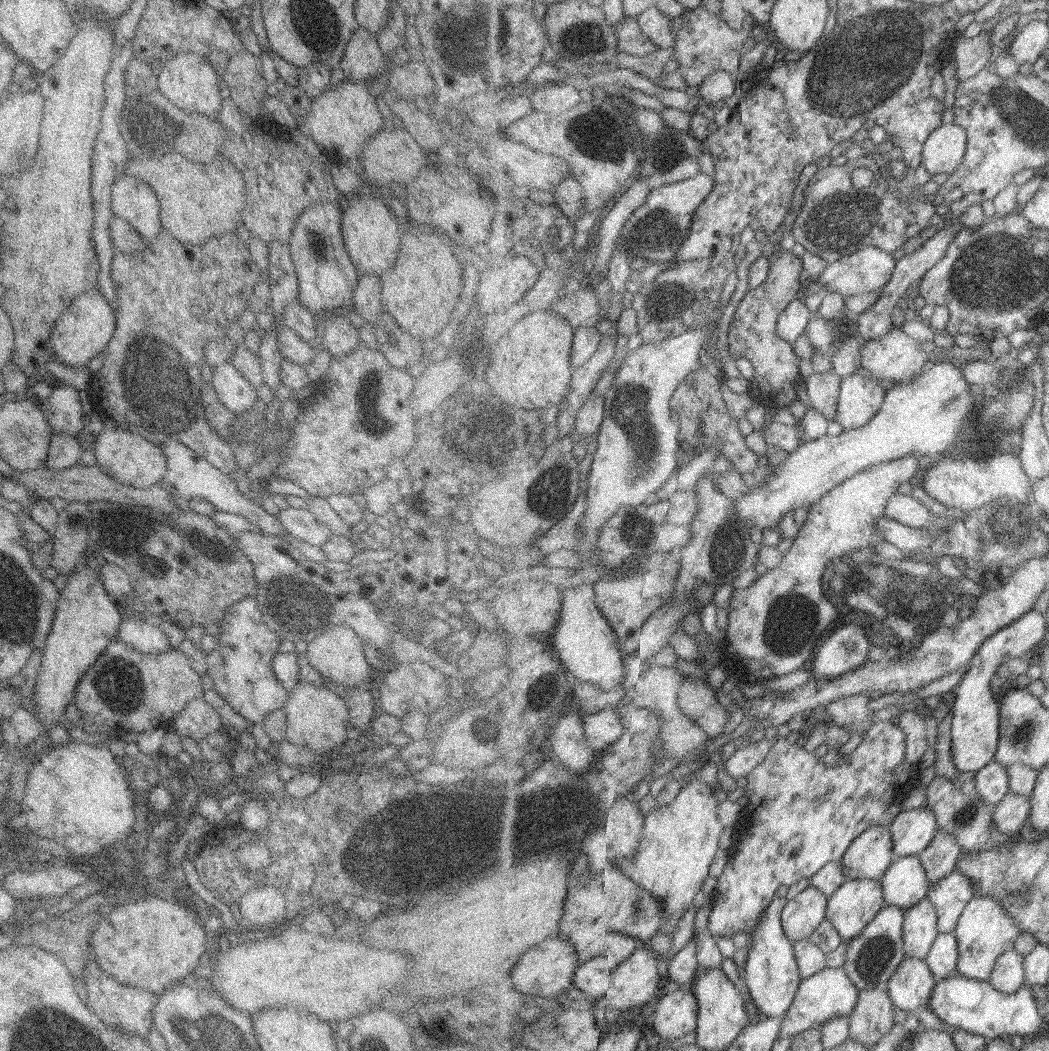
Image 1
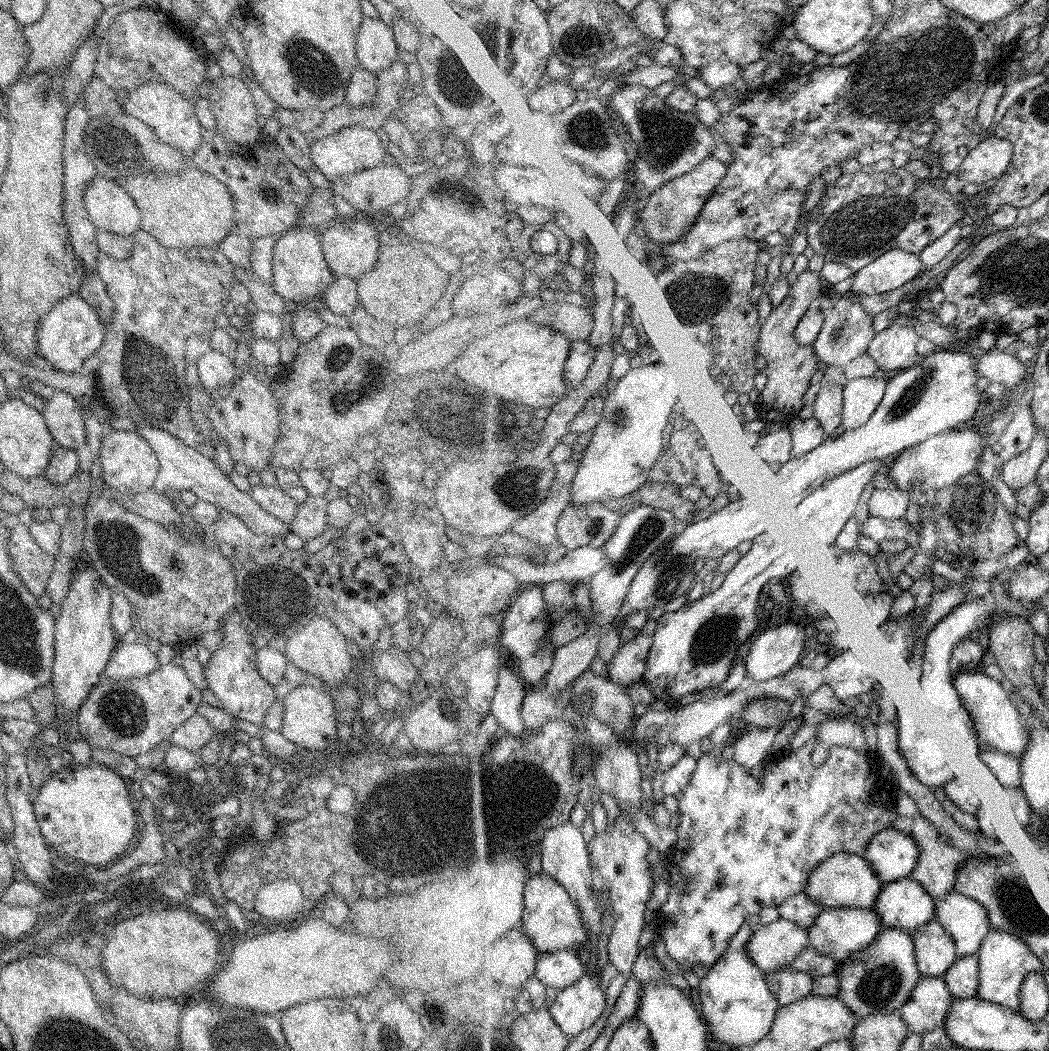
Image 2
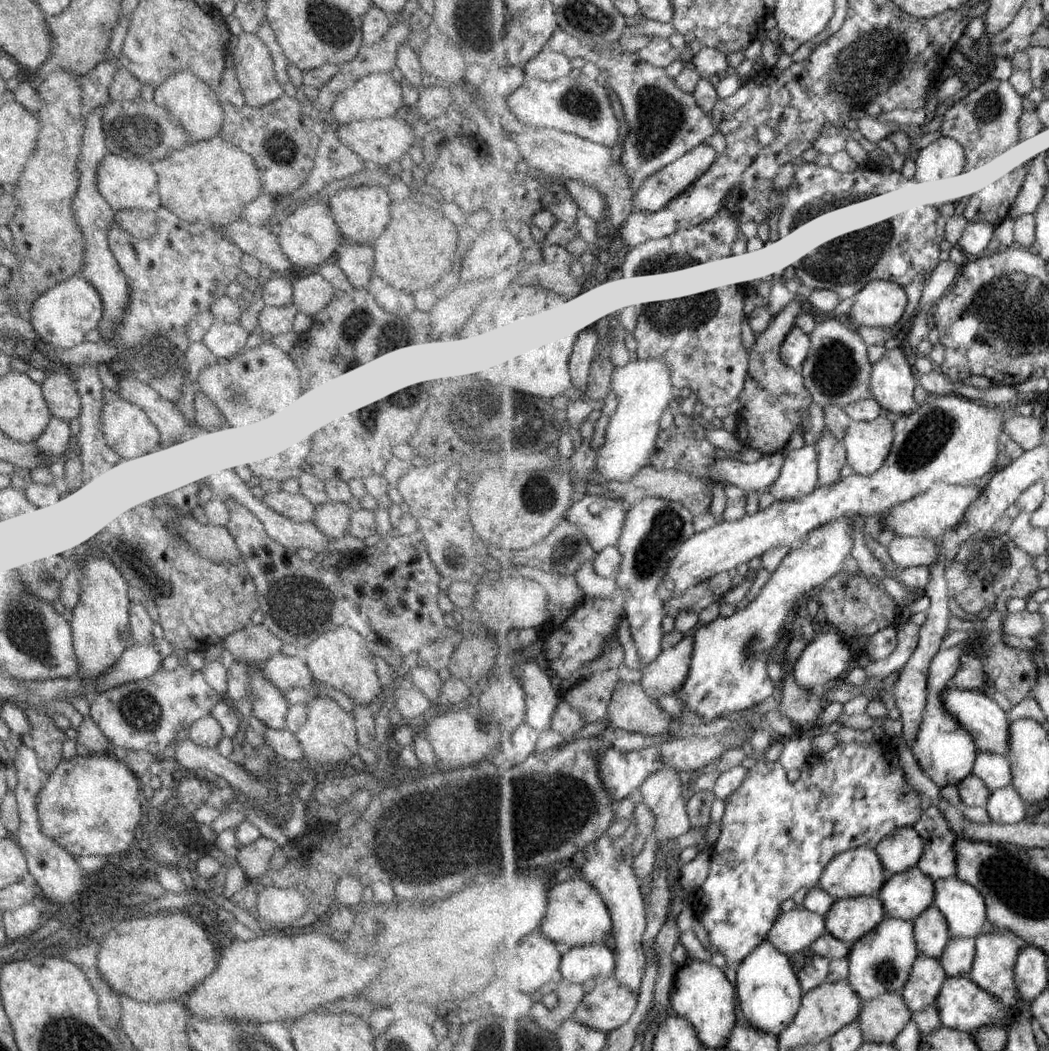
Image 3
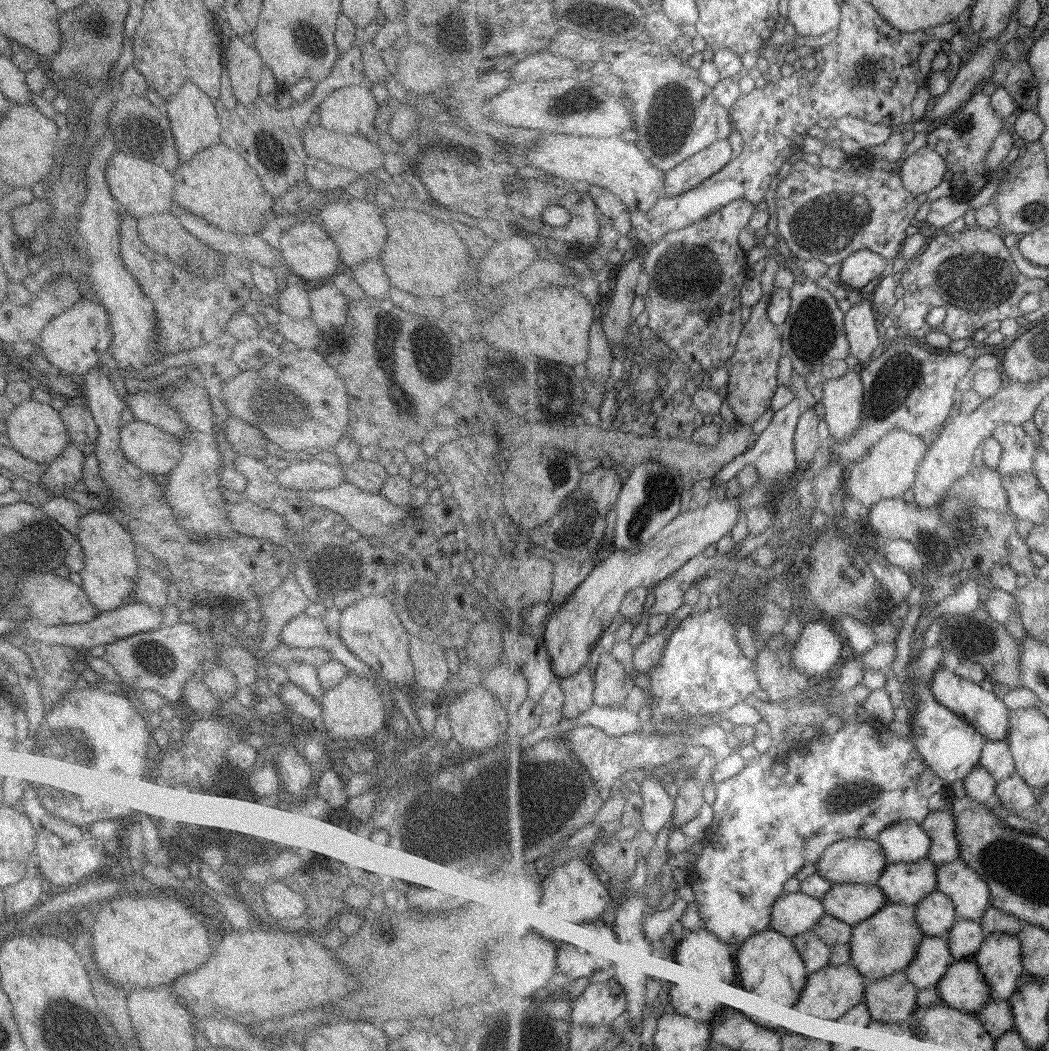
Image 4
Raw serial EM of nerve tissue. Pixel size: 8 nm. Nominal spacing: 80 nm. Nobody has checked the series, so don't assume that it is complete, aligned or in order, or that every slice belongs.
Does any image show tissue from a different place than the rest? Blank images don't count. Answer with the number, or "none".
none

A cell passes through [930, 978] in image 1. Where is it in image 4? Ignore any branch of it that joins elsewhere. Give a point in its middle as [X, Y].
[935, 958]

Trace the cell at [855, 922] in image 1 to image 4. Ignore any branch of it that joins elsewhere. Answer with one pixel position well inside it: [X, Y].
[852, 903]

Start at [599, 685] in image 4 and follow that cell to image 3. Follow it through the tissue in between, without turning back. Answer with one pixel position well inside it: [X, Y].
[634, 709]

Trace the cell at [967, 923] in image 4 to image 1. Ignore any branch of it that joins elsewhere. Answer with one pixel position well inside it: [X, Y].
[943, 958]

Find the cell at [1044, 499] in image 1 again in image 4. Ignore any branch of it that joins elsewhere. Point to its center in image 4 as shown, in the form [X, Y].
[1018, 445]

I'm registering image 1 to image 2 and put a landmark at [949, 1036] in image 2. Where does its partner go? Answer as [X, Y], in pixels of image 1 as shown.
[920, 1007]

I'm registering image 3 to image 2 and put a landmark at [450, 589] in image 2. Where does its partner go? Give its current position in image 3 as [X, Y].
[480, 601]

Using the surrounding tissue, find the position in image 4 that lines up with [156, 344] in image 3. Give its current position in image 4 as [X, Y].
[176, 364]

